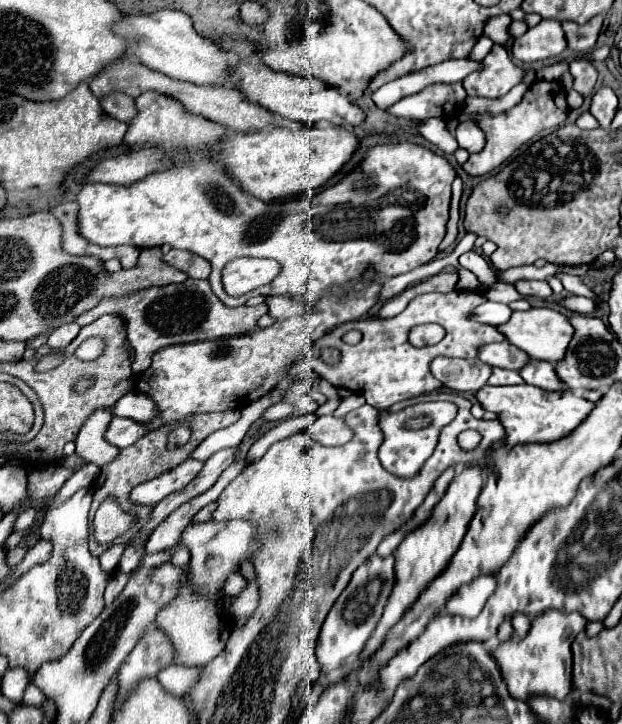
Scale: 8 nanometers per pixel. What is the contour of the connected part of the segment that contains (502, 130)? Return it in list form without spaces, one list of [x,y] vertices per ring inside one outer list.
[[[537,80],[523,94],[521,102],[515,104],[507,112],[501,112],[501,114],[461,114],[459,120],[475,122],[485,132],[485,138],[487,138],[481,152],[469,154],[469,160],[463,164],[463,170],[471,176],[481,176],[481,174],[493,172],[503,160],[507,160],[521,144],[531,140],[535,134],[561,126],[567,120],[567,114],[569,114],[567,94],[565,94],[559,80]]]

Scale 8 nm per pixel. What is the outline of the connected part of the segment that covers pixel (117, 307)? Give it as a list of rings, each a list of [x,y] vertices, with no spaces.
[[[189,278],[181,284],[151,286],[151,288],[135,290],[119,298],[103,298],[95,308],[81,314],[75,322],[79,326],[87,326],[103,314],[119,314],[127,322],[129,344],[135,350],[131,368],[135,374],[139,374],[147,370],[153,354],[165,346],[185,344],[185,342],[195,342],[195,340],[217,340],[225,336],[239,336],[239,334],[251,332],[259,316],[267,314],[267,306],[259,304],[259,306],[229,308],[211,292],[209,280]]]

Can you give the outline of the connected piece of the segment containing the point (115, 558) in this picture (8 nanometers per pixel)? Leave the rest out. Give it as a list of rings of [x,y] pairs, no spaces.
[[[113,544],[111,548],[107,548],[107,550],[99,556],[101,566],[103,566],[103,570],[105,570],[107,574],[115,574],[115,570],[117,570],[117,562],[119,562],[123,550],[125,550],[123,544]]]

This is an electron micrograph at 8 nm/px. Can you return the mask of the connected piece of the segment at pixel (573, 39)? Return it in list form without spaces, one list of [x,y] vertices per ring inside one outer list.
[[[603,14],[595,16],[591,22],[587,22],[587,26],[575,26],[573,22],[563,24],[565,38],[567,38],[567,48],[575,50],[575,52],[591,50],[597,42],[599,32],[601,32],[601,24],[603,24]]]

